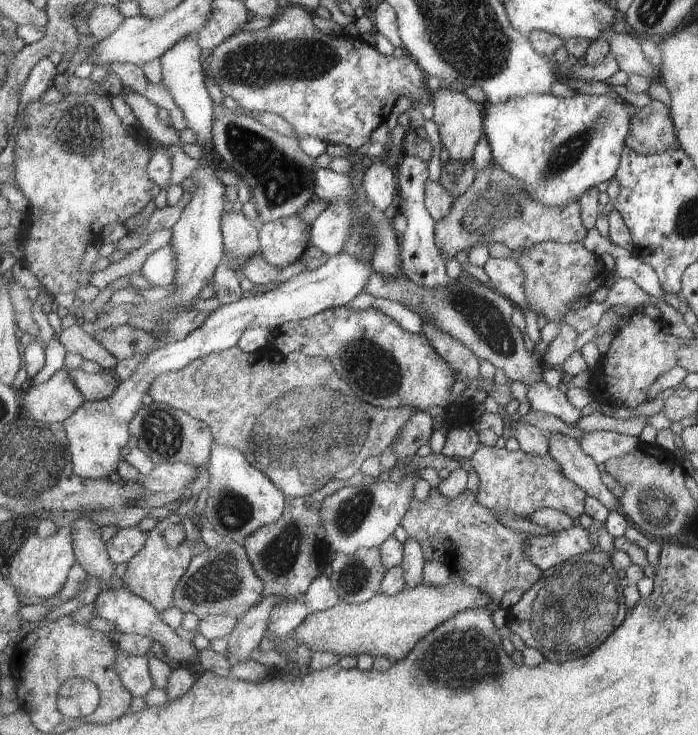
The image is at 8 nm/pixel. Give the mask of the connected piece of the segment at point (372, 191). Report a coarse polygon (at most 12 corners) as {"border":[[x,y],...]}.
{"border":[[369,162],[363,188],[381,212],[396,205],[397,176],[390,162]]}

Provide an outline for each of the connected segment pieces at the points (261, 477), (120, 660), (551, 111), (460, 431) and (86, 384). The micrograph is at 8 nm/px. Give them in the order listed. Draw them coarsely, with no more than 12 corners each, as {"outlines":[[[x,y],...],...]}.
{"outlines":[[[215,442],[205,517],[243,543],[286,512],[283,493]],[[117,648],[116,668],[134,697],[156,688],[150,657]],[[486,103],[497,168],[565,208],[616,177],[630,105]],[[457,426],[445,434],[442,454],[471,459],[483,448],[478,432]],[[68,369],[86,401],[113,396],[120,381],[113,372],[87,374]]]}

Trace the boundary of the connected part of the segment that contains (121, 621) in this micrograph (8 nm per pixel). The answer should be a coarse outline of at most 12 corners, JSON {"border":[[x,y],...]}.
{"border":[[118,584],[95,599],[94,614],[117,631],[147,637],[177,662],[199,650],[163,622],[153,604]]}

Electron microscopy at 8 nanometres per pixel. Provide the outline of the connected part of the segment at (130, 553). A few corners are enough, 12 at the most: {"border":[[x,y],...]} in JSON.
{"border":[[138,525],[106,542],[113,563],[129,563],[147,544]]}

